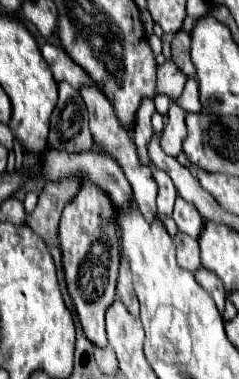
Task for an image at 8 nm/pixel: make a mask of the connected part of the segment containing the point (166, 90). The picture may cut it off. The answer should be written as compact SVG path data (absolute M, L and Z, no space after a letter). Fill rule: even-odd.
M164 62L162 66L158 66L158 86L156 90L160 94L166 94L168 98L178 98L184 90L186 84L186 74L178 70L178 66L174 62Z

